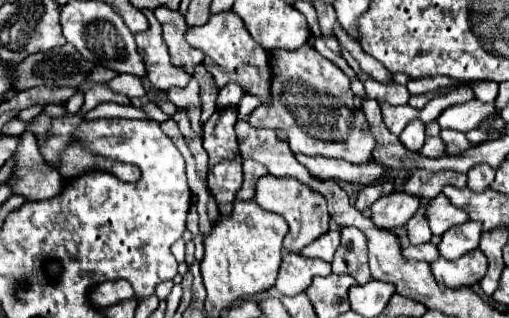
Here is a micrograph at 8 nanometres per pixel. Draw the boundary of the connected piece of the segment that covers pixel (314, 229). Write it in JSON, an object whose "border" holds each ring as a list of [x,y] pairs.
{"border":[[[263,176],[257,180],[257,194],[255,194],[255,202],[269,212],[275,212],[279,216],[283,216],[289,224],[289,232],[283,240],[283,246],[289,252],[299,252],[301,248],[305,248],[307,244],[311,244],[317,236],[325,234],[329,228],[329,212],[327,212],[327,202],[319,192],[313,192],[311,188],[303,186],[297,180],[291,178],[275,178],[275,176]]]}

